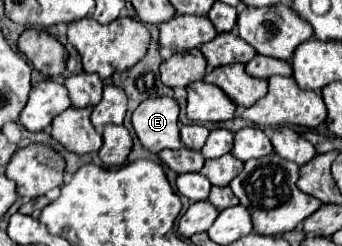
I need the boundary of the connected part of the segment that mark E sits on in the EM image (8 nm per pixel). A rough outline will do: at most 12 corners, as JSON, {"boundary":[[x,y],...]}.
{"boundary":[[150,98],[132,114],[142,146],[182,148],[174,98]]}

